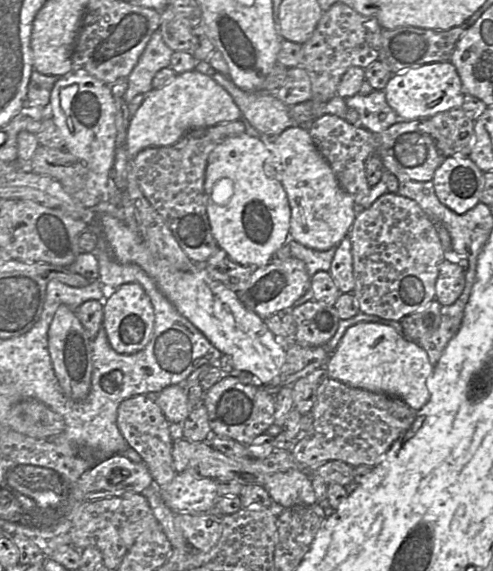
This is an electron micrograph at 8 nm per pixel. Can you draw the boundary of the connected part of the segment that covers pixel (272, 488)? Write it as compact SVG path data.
M303 470L274 473L266 478L263 487L272 500L283 508L312 505L318 502L312 487L311 476Z

